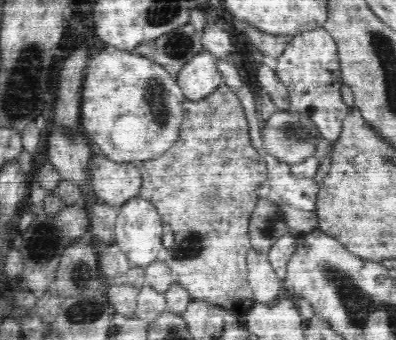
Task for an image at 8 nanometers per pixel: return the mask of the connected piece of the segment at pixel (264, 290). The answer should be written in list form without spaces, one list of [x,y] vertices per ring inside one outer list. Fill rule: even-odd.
[[[250,250],[247,256],[247,281],[253,292],[253,299],[256,303],[271,304],[284,295],[283,280],[275,274],[271,263],[266,260],[267,253]]]

